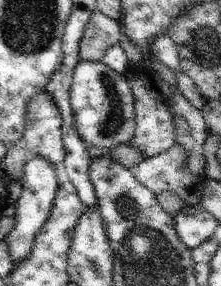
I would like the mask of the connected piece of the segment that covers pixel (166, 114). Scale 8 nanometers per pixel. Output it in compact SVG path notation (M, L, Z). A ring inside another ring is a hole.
M144 56L136 66L127 68L122 73L125 79L130 83L134 95L134 110L136 119L136 128L132 138L126 145L138 149L144 159L166 152L174 143L176 143L176 131L173 119L171 95L175 92L172 85L164 83L162 79L153 71L153 65L157 60L152 57Z

